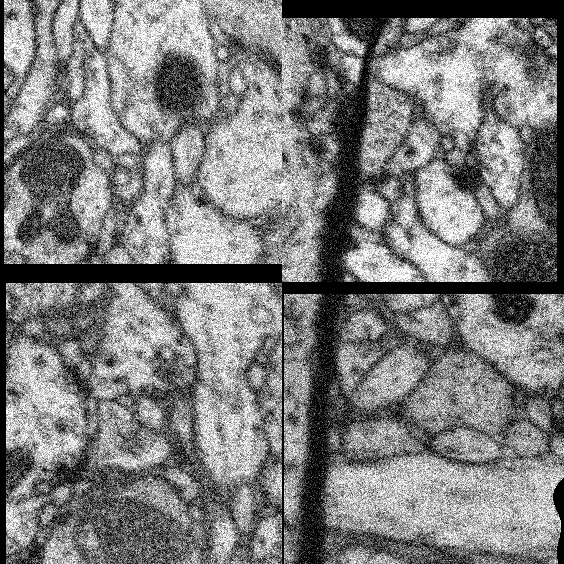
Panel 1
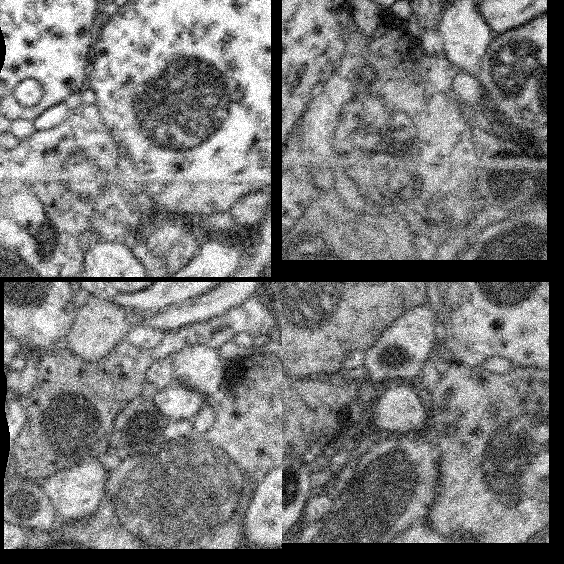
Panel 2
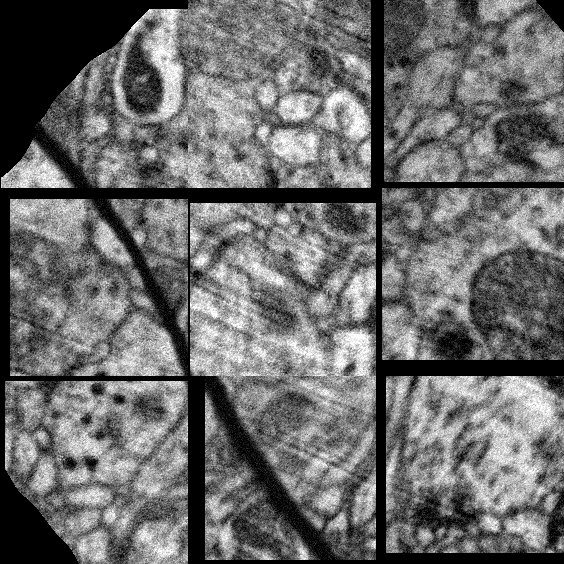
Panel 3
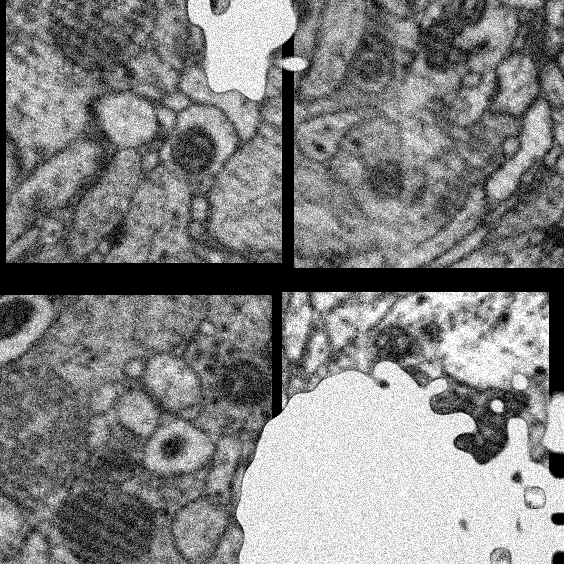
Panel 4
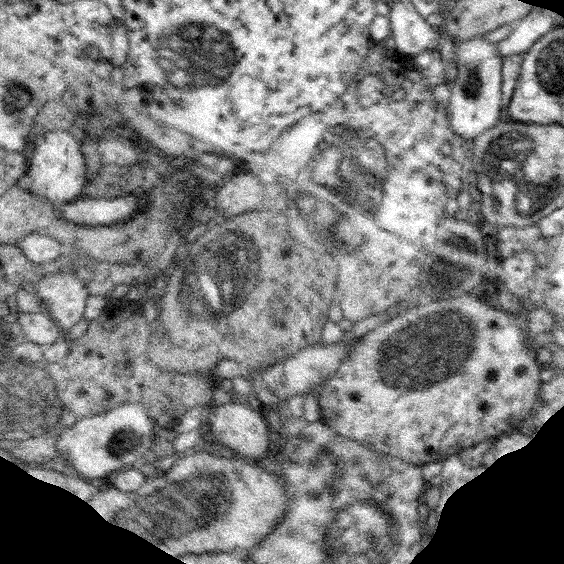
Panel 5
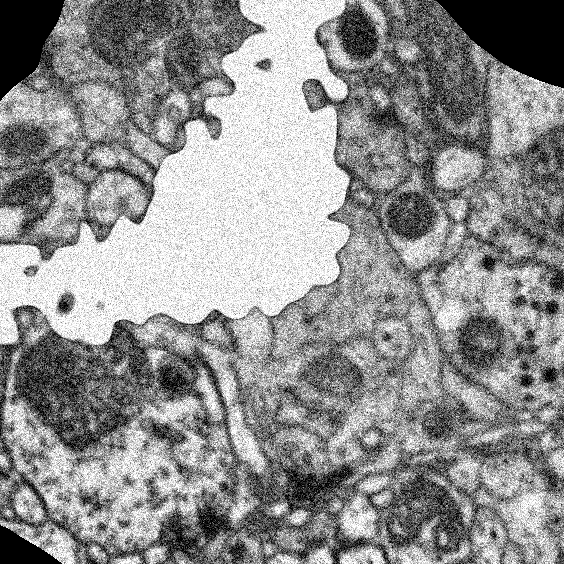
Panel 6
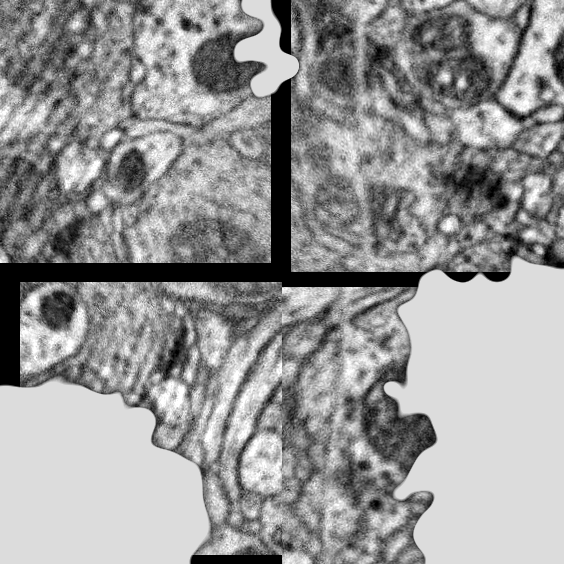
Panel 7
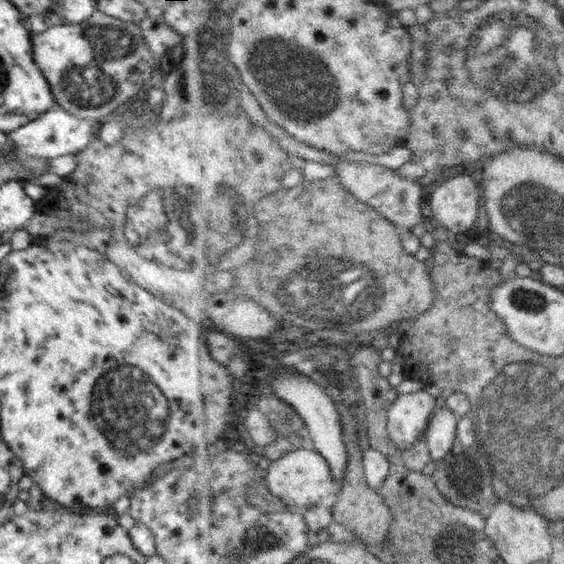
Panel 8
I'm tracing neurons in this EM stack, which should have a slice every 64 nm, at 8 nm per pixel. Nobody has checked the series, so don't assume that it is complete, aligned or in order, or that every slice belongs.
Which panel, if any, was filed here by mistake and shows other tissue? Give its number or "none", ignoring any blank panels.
1

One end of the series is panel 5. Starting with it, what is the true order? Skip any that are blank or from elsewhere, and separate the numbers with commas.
5, 8, 2, 7, 6, 3, 4

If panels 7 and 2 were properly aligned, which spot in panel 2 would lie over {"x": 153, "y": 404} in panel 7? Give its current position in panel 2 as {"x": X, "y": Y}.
{"x": 199, "y": 389}

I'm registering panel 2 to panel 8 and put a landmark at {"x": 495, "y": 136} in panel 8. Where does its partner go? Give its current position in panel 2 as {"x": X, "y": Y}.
{"x": 458, "y": 443}

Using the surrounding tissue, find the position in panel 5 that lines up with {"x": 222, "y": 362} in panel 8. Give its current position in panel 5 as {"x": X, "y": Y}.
{"x": 197, "y": 159}

